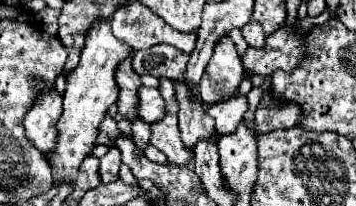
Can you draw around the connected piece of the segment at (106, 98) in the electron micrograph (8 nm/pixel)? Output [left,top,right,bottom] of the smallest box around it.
[45,21,131,183]

